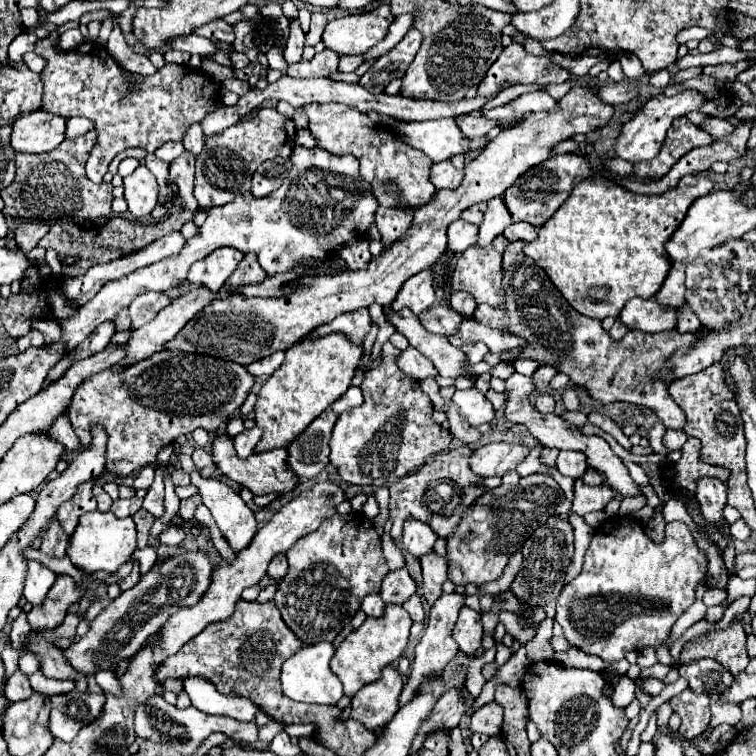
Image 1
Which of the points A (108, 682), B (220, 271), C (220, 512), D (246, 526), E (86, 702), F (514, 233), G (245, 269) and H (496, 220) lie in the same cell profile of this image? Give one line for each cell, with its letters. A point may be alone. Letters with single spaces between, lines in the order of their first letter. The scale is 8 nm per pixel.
A
B
C D
E
F
G
H

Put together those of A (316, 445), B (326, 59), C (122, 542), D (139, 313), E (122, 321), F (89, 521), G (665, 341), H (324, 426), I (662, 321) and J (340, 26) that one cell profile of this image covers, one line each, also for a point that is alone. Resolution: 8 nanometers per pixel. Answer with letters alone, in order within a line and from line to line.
A H
B
C F
D
E
G
I
J

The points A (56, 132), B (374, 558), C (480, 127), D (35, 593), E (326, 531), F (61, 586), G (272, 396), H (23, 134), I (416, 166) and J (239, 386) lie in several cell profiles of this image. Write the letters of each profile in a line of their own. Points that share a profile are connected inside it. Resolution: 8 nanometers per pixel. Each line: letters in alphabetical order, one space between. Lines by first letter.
A H
B E
C
D
F
G
I
J

